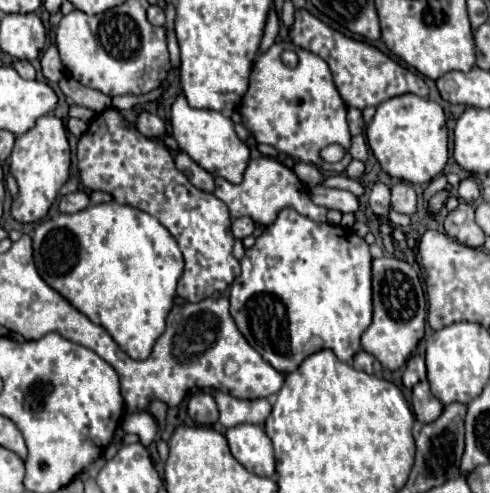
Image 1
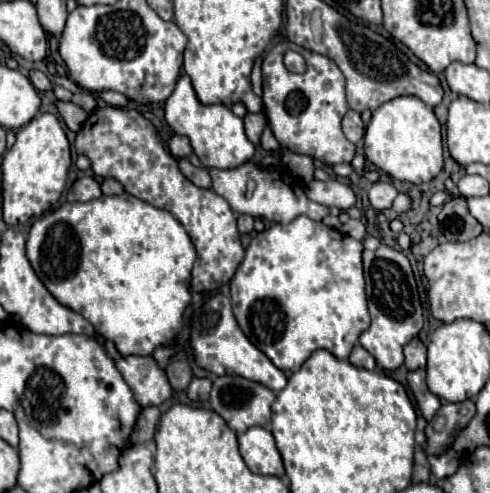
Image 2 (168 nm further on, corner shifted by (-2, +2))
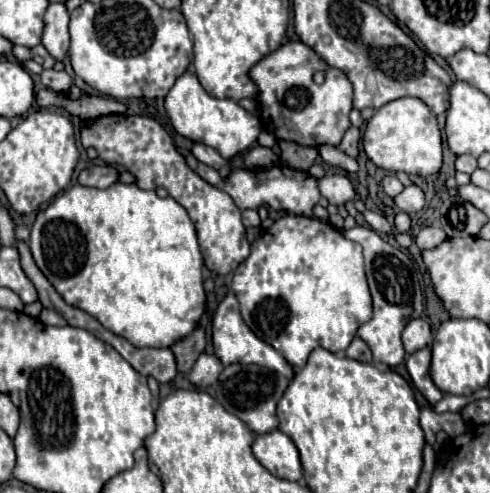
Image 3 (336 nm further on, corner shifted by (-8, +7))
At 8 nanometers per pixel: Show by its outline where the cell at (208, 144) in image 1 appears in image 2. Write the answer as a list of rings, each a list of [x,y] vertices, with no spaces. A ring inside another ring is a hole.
[[[186,74],[179,77],[172,96],[164,104],[164,110],[166,110],[166,122],[170,124],[170,128],[176,134],[188,136],[194,154],[200,158],[200,162],[206,168],[232,170],[234,166],[242,166],[254,156],[254,144],[244,134],[242,118],[238,118],[224,104],[212,104],[212,106],[200,104],[190,84],[190,78]]]

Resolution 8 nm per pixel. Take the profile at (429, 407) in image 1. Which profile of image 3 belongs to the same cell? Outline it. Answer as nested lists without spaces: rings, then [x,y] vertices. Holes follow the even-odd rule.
[[[430,347],[418,349],[416,353],[408,355],[406,367],[408,367],[408,373],[410,373],[416,389],[430,401],[430,405],[436,405],[442,399],[442,391],[436,389],[436,385],[430,377]]]

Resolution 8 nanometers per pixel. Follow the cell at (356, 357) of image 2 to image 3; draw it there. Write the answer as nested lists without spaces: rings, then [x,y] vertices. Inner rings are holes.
[[[354,337],[352,339],[350,347],[346,349],[346,357],[356,359],[356,361],[362,361],[362,363],[372,363],[372,353],[370,353],[368,345],[360,337]]]

